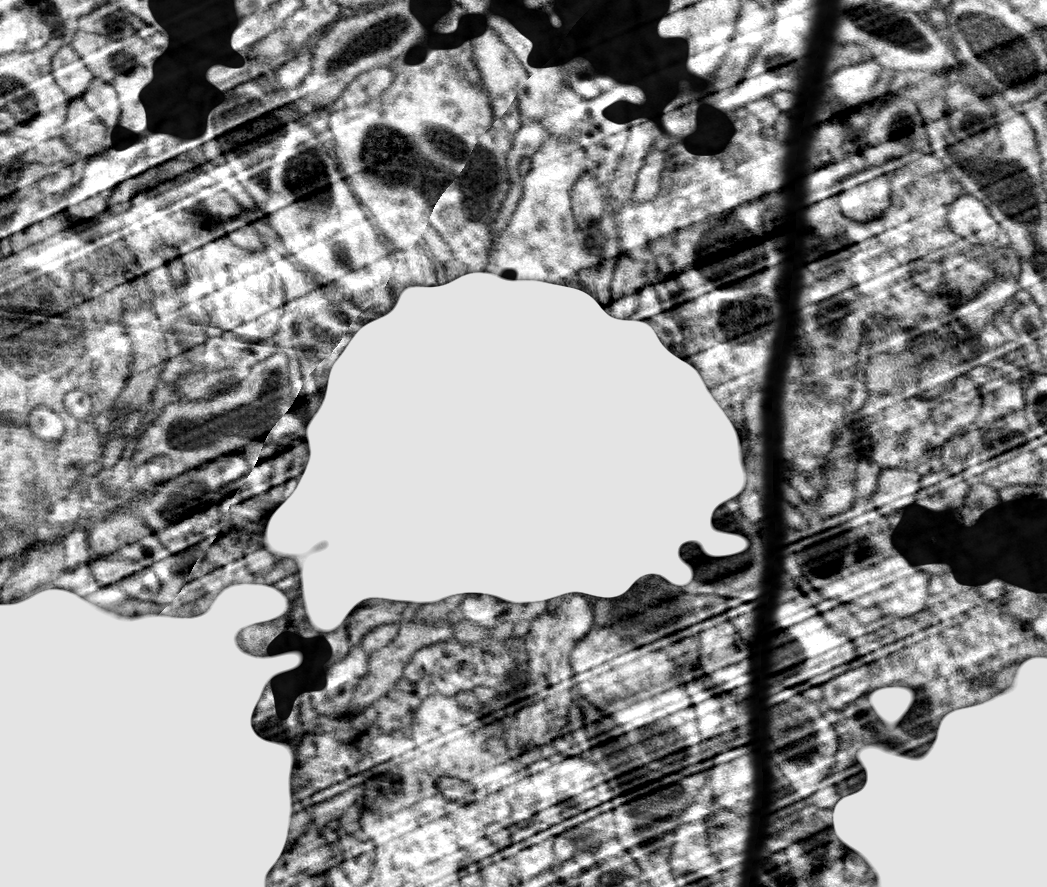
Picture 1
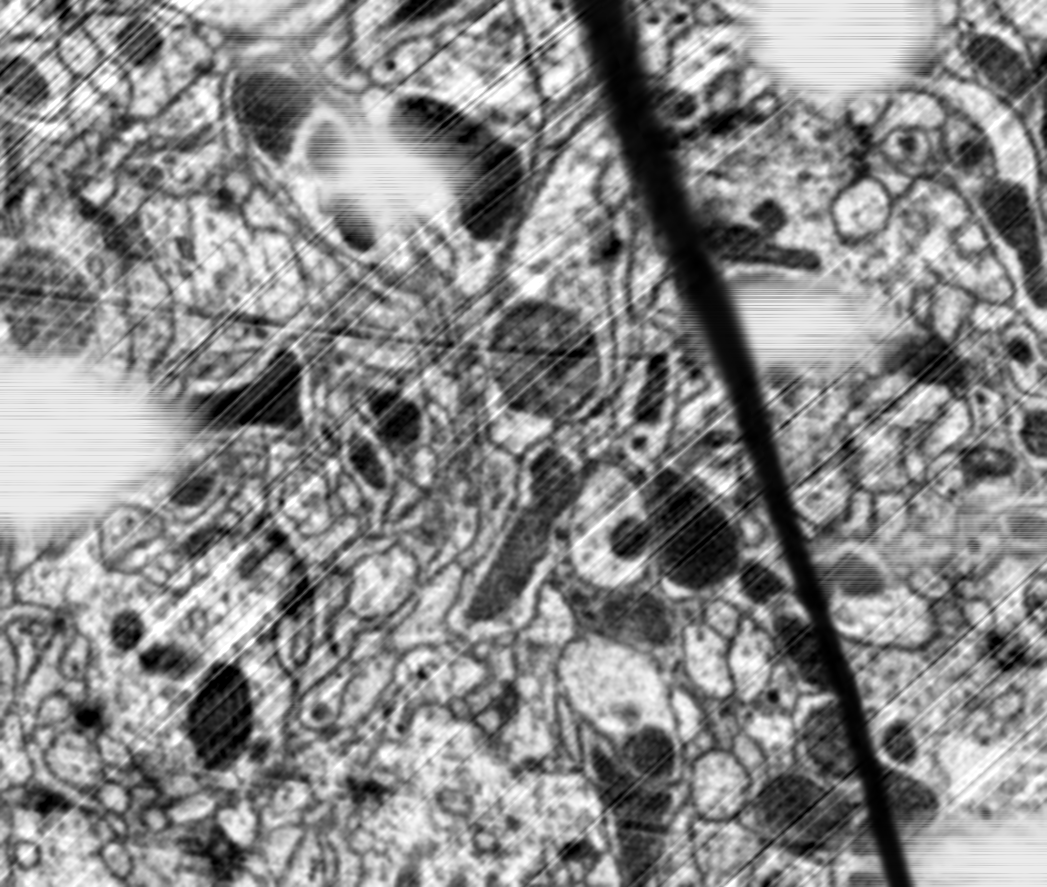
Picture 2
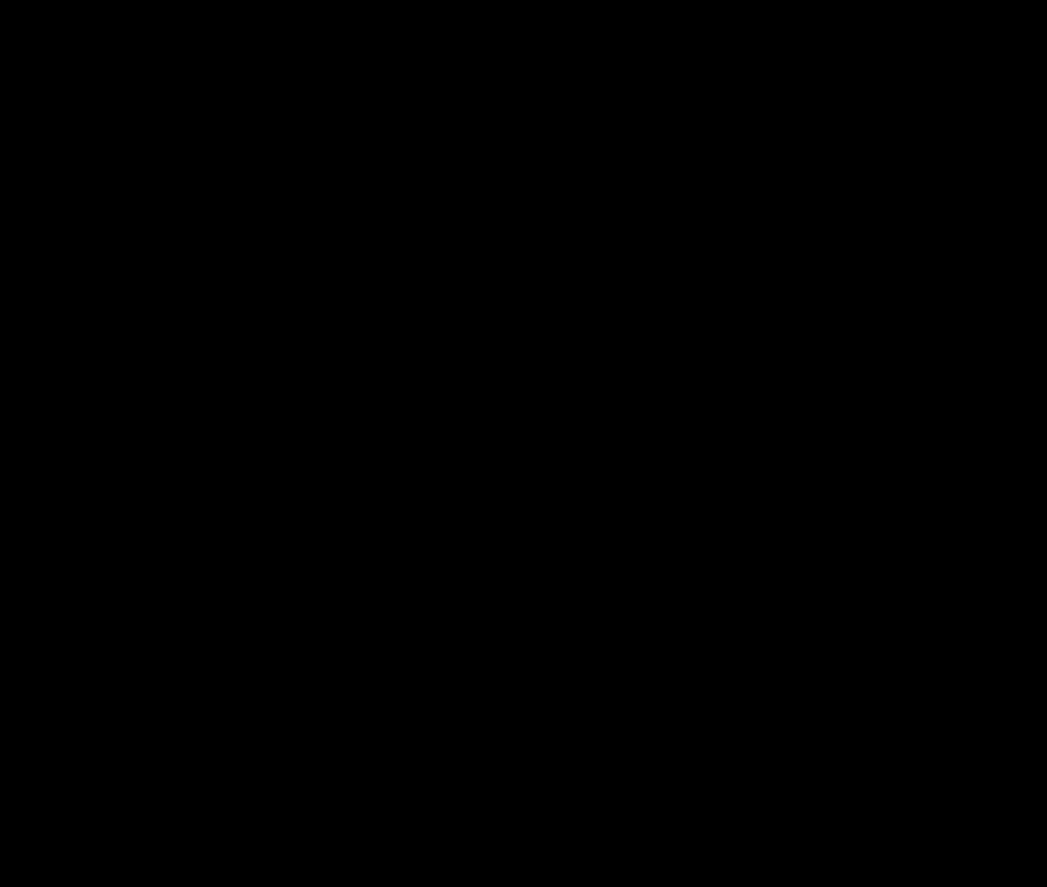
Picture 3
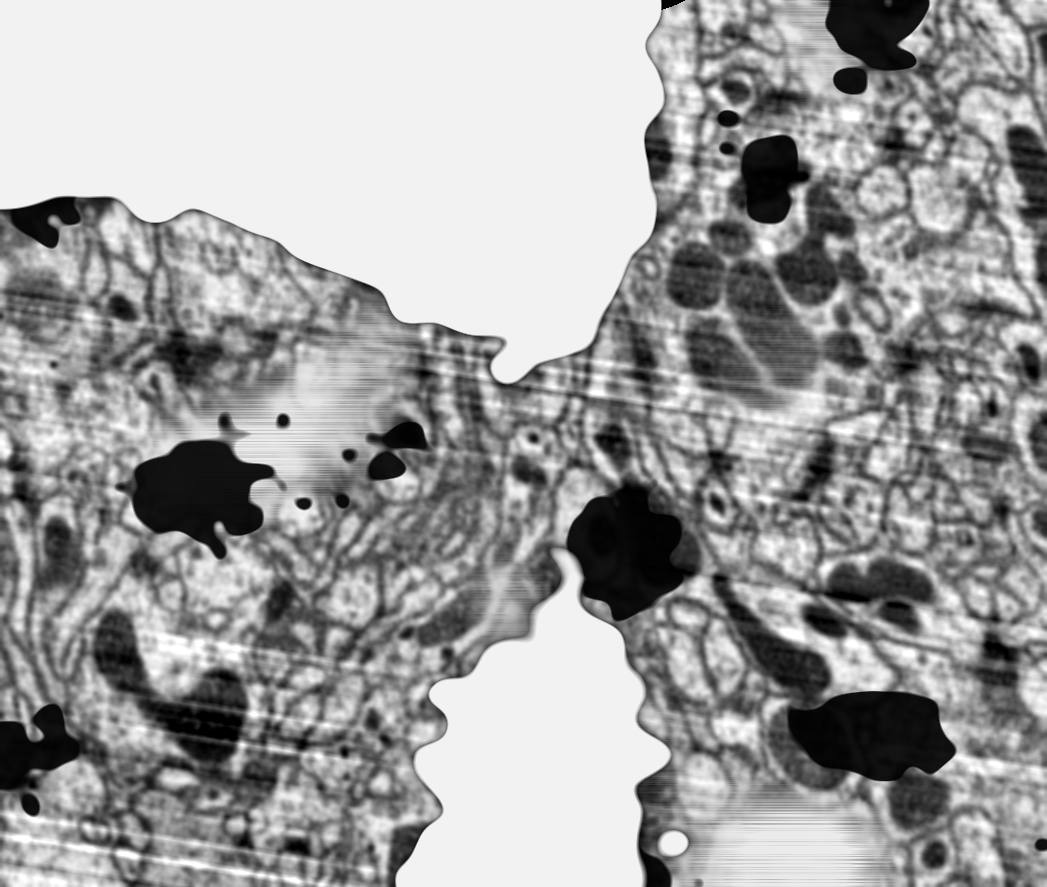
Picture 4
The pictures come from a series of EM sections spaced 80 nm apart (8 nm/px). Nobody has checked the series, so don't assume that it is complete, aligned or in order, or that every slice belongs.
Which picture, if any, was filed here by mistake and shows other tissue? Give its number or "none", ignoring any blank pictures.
none

